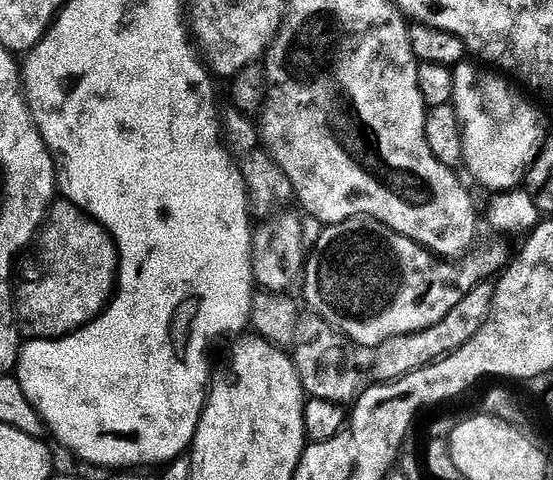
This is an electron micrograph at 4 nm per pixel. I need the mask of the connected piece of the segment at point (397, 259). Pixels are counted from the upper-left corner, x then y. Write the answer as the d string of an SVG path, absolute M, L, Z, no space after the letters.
M349 218L340 224L326 226L323 231L315 242L313 239L304 267L308 310L332 324L341 334L347 334L359 348L377 348L392 336L415 334L432 324L440 324L440 320L444 320L444 316L487 277L486 273L501 275L512 261L504 260L504 240L496 240L496 260L469 262L464 258L455 264L430 253L425 246L419 246L375 218Z

